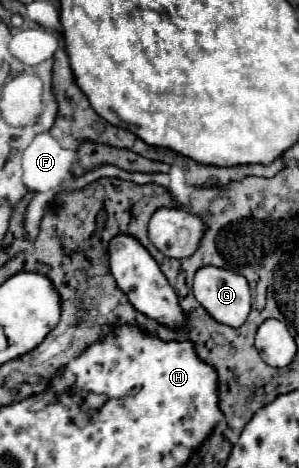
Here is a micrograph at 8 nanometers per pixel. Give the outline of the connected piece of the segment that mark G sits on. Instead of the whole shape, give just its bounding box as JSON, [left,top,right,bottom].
[193,267,251,327]

